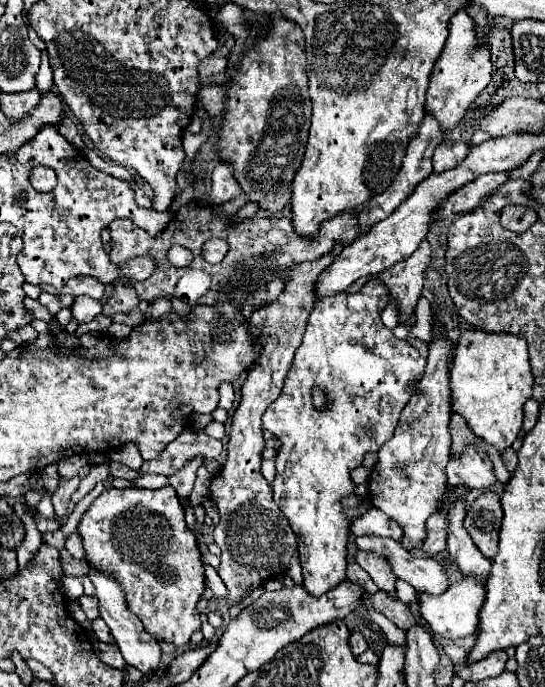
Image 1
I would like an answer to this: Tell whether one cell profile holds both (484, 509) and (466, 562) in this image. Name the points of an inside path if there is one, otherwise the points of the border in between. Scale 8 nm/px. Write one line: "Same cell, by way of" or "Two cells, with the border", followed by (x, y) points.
Two cells, with the border (468, 506), (463, 522), (464, 527), (473, 539), (475, 546), (481, 551), (481, 554), (491, 559)

